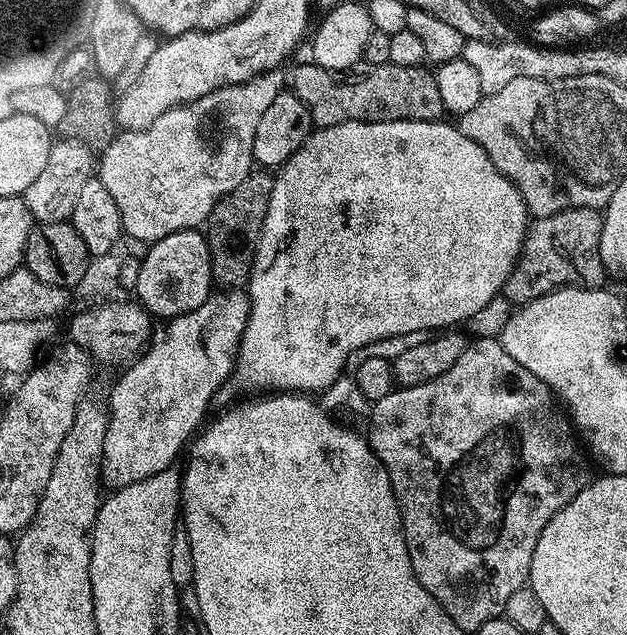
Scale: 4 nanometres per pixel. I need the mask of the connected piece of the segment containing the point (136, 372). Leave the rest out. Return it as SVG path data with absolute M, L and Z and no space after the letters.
M242 289L228 290L226 292L212 293L210 298L205 300L205 304L201 304L201 308L193 308L193 312L185 312L179 314L176 318L164 321L163 326L152 333L144 351L126 367L127 370L115 382L115 387L111 390L111 402L109 398L109 428L105 432L105 448L103 449L103 460L101 463L101 478L104 483L108 482L111 488L120 486L128 486L137 480L145 480L149 476L153 476L162 470L172 469L176 465L175 457L184 453L185 447L192 441L193 435L204 425L205 417L203 413L207 410L207 405L211 402L211 397L222 388L228 385L229 379L232 377L235 368L235 356L239 349L239 341L243 339L245 332L245 324L249 320L249 312L251 311L251 299L247 297Z

